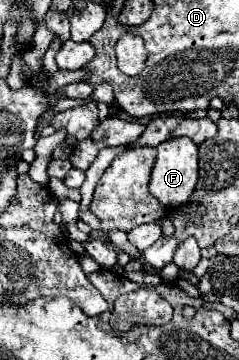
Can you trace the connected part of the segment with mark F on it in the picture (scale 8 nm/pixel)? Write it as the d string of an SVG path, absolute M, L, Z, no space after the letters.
M167 139L167 143L157 147L157 159L151 169L151 183L149 191L153 197L157 197L165 207L179 207L187 203L189 195L193 193L197 183L197 145L187 139Z

